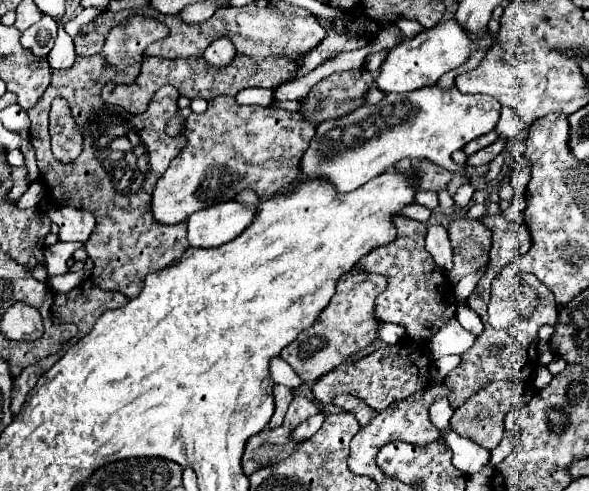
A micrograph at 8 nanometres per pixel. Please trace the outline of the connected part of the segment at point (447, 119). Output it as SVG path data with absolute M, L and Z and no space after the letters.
M437 85L423 87L413 93L405 95L385 95L377 105L365 105L357 111L333 121L333 123L321 123L317 127L315 137L311 139L307 151L303 153L303 159L299 163L299 177L289 183L293 187L295 183L301 183L301 179L327 179L333 183L337 191L353 191L367 183L369 179L385 173L389 167L393 167L397 161L409 157L409 159L429 159L437 163L439 167L445 167L453 173L465 173L463 167L457 167L451 161L451 153L457 149L463 149L469 141L489 133L495 129L495 123L499 119L501 105L491 95L465 95L457 89L447 89L447 101L445 91Z

